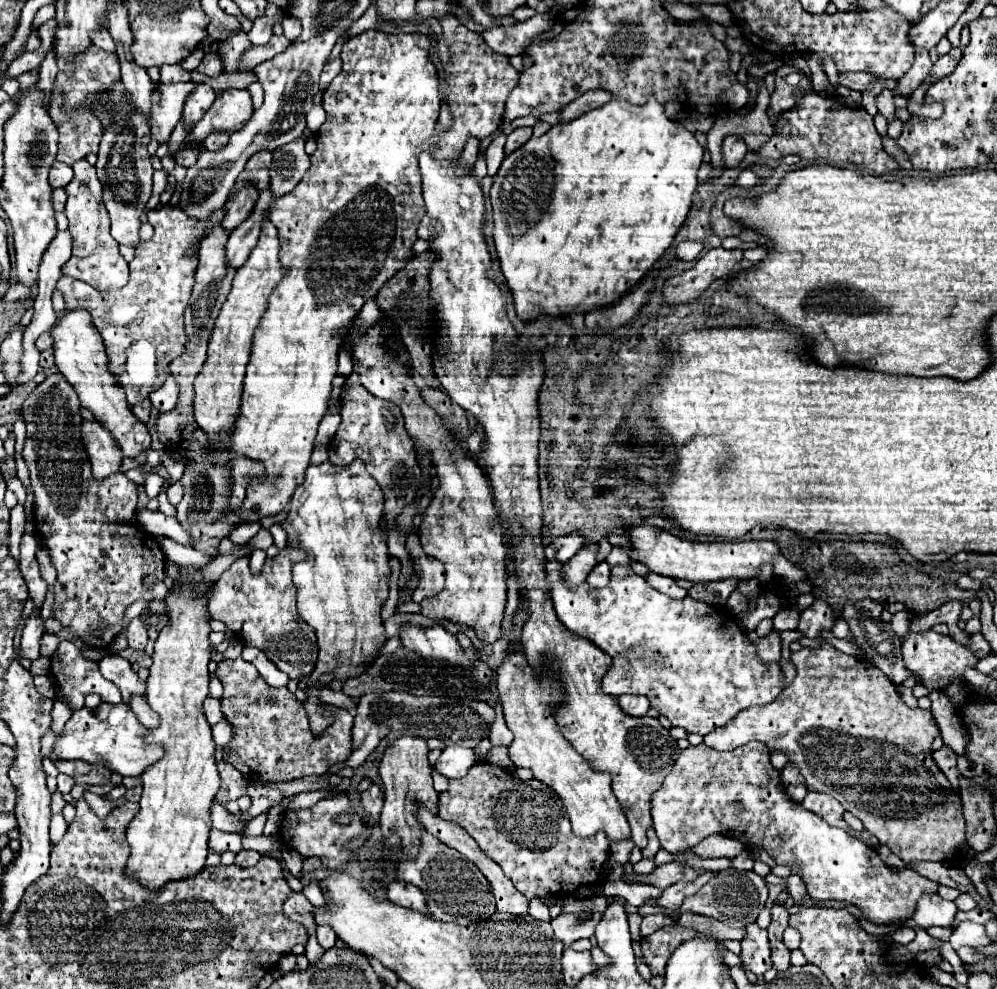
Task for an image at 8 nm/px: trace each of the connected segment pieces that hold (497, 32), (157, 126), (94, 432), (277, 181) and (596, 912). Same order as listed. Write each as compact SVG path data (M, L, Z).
M536 14L534 18L526 20L526 22L518 22L516 26L494 26L486 32L482 32L482 38L486 40L486 44L504 56L520 56L524 54L524 46L528 46L528 42L532 42L532 38L536 38L536 34L542 34L544 30L550 30L552 24L552 16L546 14Z
M188 82L188 84L158 84L156 86L156 94L152 94L152 138L158 144L168 142L172 130L176 128L176 124L182 118L182 108L184 102L188 98L188 94L196 88L196 82Z
M84 420L82 422L82 442L86 448L86 454L92 464L92 472L96 480L102 480L114 472L120 472L122 464L122 452L96 420Z
M296 138L274 150L270 166L272 194L276 194L278 198L292 192L308 168L310 168L310 158L304 152L304 138Z
M592 896L586 900L568 898L562 914L550 920L556 938L564 946L570 946L580 938L592 938L594 928L600 922L604 910L606 910L606 898L602 896Z

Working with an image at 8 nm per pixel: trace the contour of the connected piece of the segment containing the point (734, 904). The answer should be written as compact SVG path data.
M728 868L724 872L718 872L708 884L704 884L698 890L698 894L694 894L692 898L684 898L684 904L680 910L688 910L694 914L716 918L730 927L743 928L749 923L756 922L766 900L768 900L768 888L766 888L764 878L760 878L752 870L738 872L734 868Z

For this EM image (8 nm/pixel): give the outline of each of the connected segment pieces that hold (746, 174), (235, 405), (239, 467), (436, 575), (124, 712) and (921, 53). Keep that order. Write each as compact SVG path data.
M746 168L746 170L740 172L736 184L738 184L740 188L746 188L746 190L748 190L748 188L754 188L754 186L758 184L758 178L756 178L756 174L754 174L750 168Z
M264 218L256 248L252 250L246 264L236 270L232 290L216 318L216 328L208 344L208 356L206 356L204 368L194 382L194 390L196 390L194 410L196 410L196 416L202 420L202 426L228 430L238 416L240 398L242 398L242 380L244 380L246 364L250 360L254 330L268 306L268 298L272 290L276 288L276 284L282 280L282 274L284 274L284 268L278 260L278 252L280 252L280 240L278 240L276 226L272 226L272 222Z
M238 458L232 462L232 496L230 496L230 506L236 508L244 500L244 490L250 478L262 478L264 476L264 466L260 462L248 460L248 458Z
M412 534L406 540L406 550L408 554L414 558L416 568L418 568L418 586L414 588L412 600L414 602L422 602L428 596L434 596L436 592L440 592L444 588L444 566L440 560L428 556L416 534Z
M102 702L92 710L86 706L74 710L72 718L64 726L62 736L56 738L52 754L62 760L102 762L122 776L142 776L146 766L152 766L152 762L158 762L164 756L164 750L160 750L160 746L144 742L144 734L148 734L148 728L138 722L128 704Z
M916 48L916 60L914 60L912 68L898 80L898 86L896 86L894 92L898 92L898 94L908 98L928 78L930 68L932 68L932 62L930 62L928 50Z

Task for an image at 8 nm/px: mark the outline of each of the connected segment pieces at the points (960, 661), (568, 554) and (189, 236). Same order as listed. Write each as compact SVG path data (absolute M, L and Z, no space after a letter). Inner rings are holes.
M926 630L926 632L908 632L906 640L902 644L902 656L906 662L906 668L914 674L918 674L922 678L922 684L928 690L944 690L950 684L950 678L954 676L962 676L964 668L968 666L976 666L978 658L962 644L954 642L952 636L944 636L944 634L936 634L934 630Z
M564 534L558 536L548 548L546 548L546 560L558 560L568 562L580 548L584 546L584 538L580 534Z
M166 204L158 210L150 210L146 212L146 218L154 228L154 236L136 246L134 260L128 264L130 282L124 288L100 292L70 276L62 276L56 286L56 290L62 292L68 310L84 308L92 314L94 326L98 328L108 352L110 370L126 390L130 406L160 388L170 376L168 362L184 352L186 332L182 314L188 306L194 272L198 266L198 250L194 246L204 238L204 234L208 234L208 230L212 230L212 222L216 222L216 218L224 218L224 210L226 204L216 210L208 222L188 218L178 204Z

